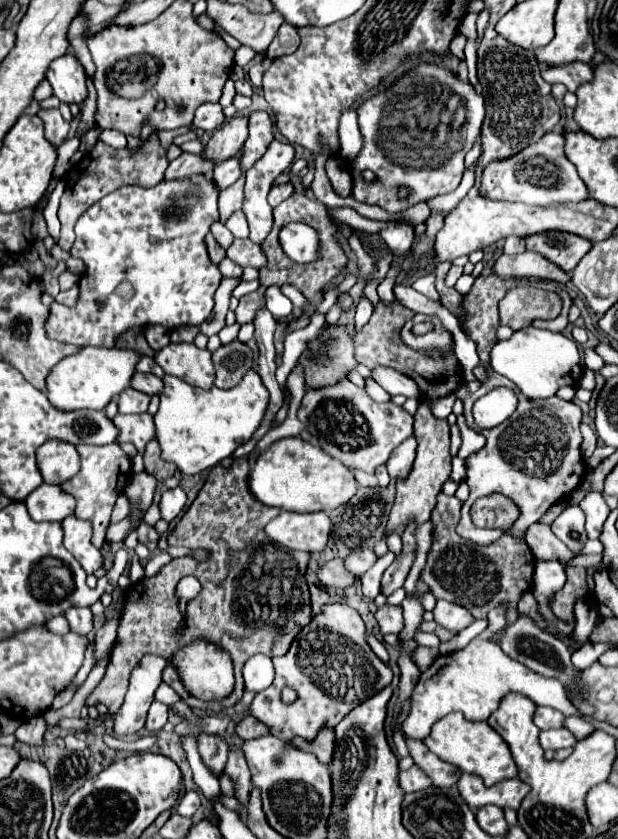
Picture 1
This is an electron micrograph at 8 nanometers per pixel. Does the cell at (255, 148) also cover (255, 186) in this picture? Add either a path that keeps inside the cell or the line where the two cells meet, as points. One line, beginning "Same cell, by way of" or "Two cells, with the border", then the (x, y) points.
Two cells, with the border (245, 178), (245, 174), (264, 156), (264, 153), (266, 153), (267, 151), (268, 145), (275, 139)

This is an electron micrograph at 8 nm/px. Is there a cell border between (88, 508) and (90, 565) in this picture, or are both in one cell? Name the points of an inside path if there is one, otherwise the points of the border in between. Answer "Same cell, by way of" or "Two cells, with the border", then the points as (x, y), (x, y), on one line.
Two cells, with the border (75, 515), (91, 523), (93, 527), (92, 543), (94, 547), (100, 548)

